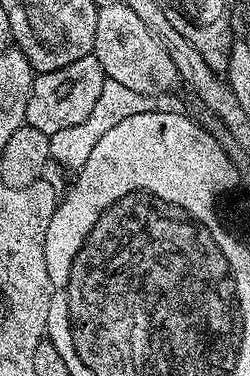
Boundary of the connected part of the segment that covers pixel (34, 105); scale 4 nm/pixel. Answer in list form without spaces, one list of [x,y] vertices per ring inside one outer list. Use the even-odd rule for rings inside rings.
[[[93,52],[82,55],[70,63],[70,67],[58,67],[58,71],[36,73],[30,87],[30,103],[26,103],[25,122],[38,131],[51,134],[82,123],[93,110],[98,95],[102,92],[105,75],[102,63],[98,63]]]

